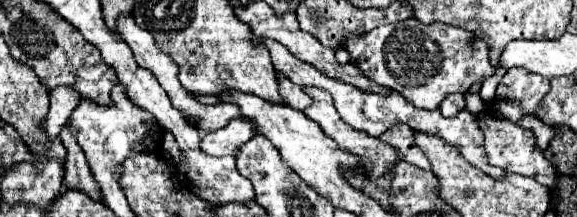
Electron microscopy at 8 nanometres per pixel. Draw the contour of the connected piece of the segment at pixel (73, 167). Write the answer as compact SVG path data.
M68 125L64 127L64 131L60 133L60 139L64 143L64 147L68 149L68 159L66 159L66 175L64 175L64 183L66 187L70 189L84 189L84 193L88 197L94 197L94 199L102 199L100 195L100 189L96 187L96 181L92 179L92 173L90 173L90 167L84 159L84 153L80 151L80 145L76 143L76 139L72 139L70 131L68 131Z

